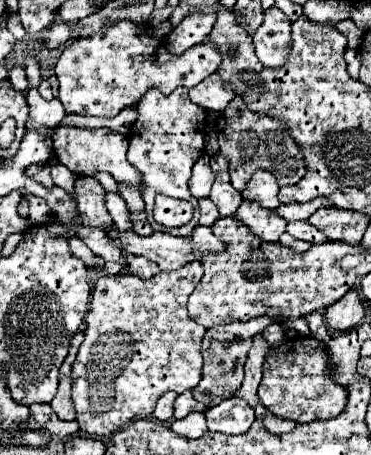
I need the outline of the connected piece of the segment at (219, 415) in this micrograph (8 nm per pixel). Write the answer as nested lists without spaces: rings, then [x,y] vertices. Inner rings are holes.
[[[239,397],[227,399],[221,405],[207,409],[205,415],[207,415],[209,431],[219,431],[225,435],[247,433],[251,423],[255,421],[253,407]]]

